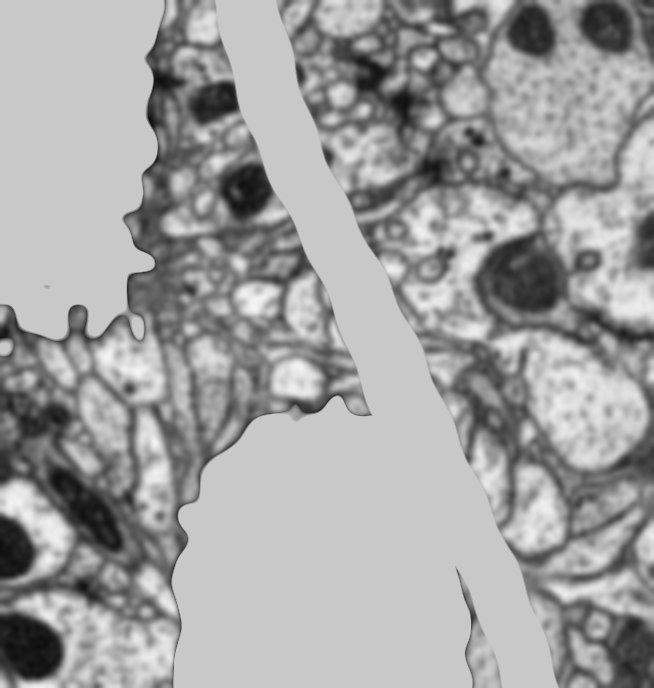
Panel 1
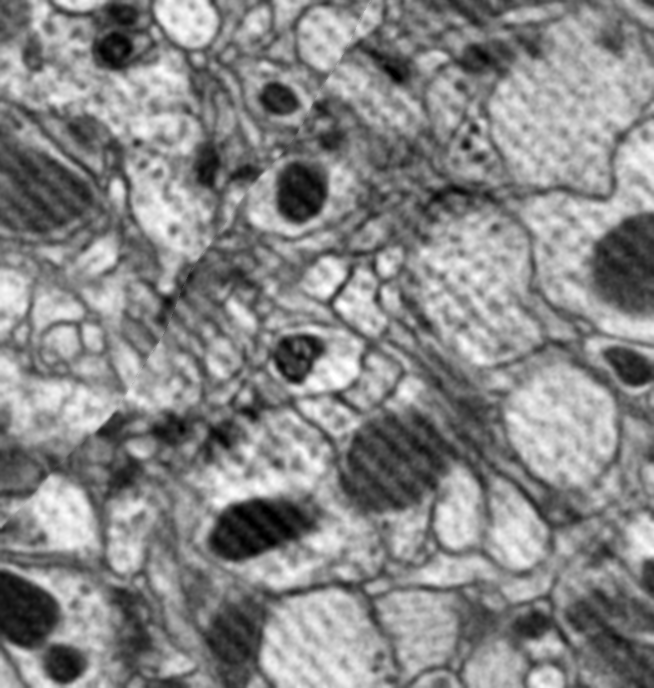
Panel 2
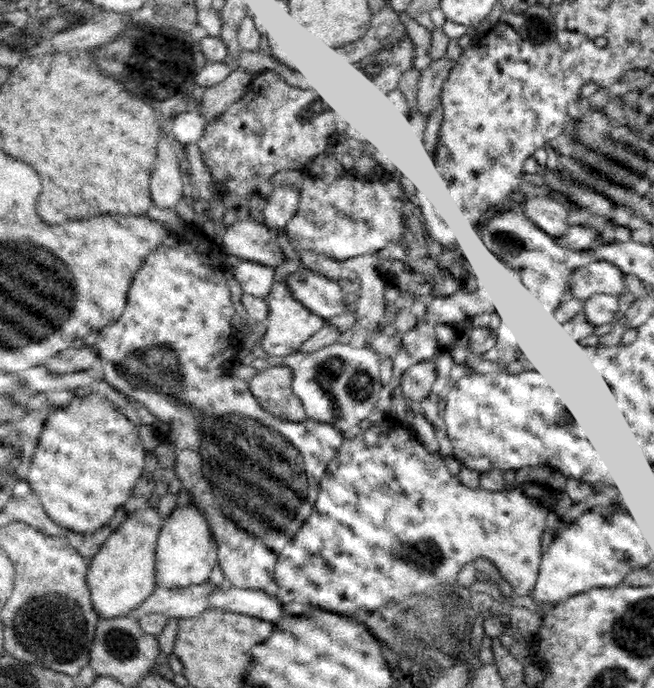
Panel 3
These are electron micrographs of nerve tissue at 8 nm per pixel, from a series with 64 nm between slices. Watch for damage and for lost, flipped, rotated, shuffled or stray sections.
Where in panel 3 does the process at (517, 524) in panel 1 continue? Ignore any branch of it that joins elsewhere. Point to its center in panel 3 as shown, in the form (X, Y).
(121, 577)

